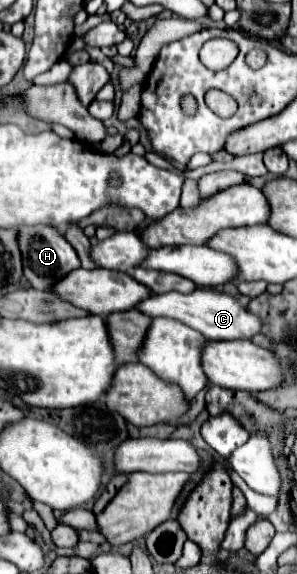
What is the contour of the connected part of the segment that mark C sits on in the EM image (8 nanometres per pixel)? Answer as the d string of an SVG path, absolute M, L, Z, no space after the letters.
M196 288L190 294L180 294L180 292L166 292L166 294L154 294L154 298L146 298L142 306L136 306L144 314L150 314L150 318L172 318L178 320L194 330L198 330L202 336L210 340L246 340L252 338L254 334L260 332L262 320L248 310L244 310L232 296L206 290L206 288Z

